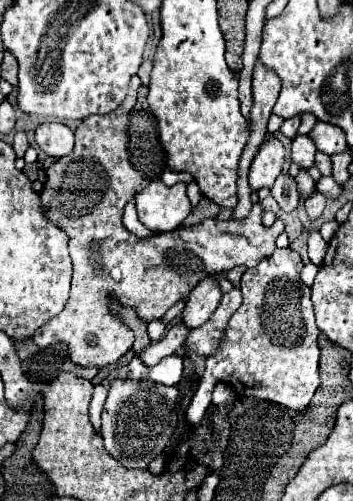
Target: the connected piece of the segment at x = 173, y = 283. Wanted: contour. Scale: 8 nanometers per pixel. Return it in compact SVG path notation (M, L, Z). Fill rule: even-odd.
M133 77L129 95L115 111L91 115L79 125L73 153L51 165L41 193L43 211L69 235L73 279L65 309L35 331L33 343L41 349L63 345L71 361L81 367L111 365L133 345L131 329L109 309L111 297L123 307L135 307L147 323L161 319L183 293L189 293L207 275L225 273L235 265L255 267L275 251L275 239L283 233L281 219L271 229L261 225L263 209L259 203L251 207L243 221L205 219L199 225L179 227L147 239L139 239L123 227L123 209L143 181L127 149L127 121L139 85L139 77Z

